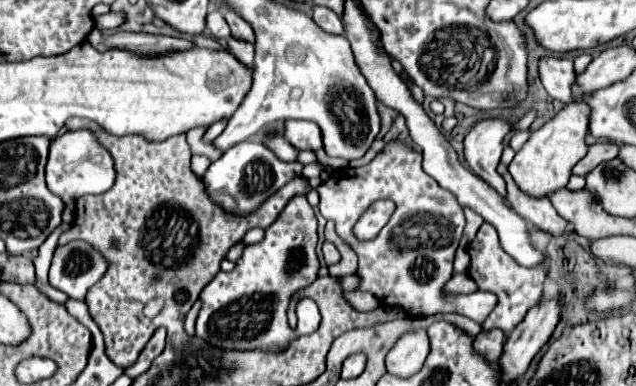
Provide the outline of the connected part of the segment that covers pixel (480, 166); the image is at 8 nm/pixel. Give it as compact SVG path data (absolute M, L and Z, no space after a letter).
M484 119L482 123L476 123L464 139L464 159L468 167L480 175L480 179L490 183L500 195L506 195L506 185L496 173L496 167L504 149L502 139L510 129L512 125L502 119Z

